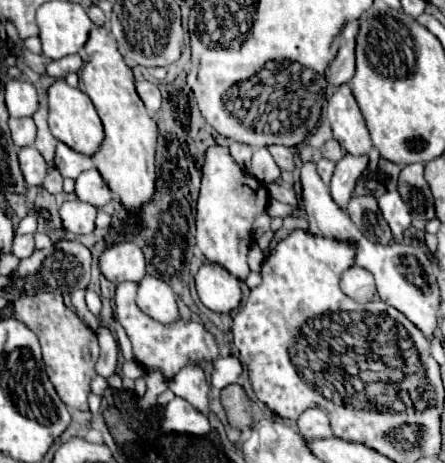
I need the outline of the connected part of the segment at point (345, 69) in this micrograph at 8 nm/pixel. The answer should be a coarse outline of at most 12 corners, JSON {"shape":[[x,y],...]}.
{"shape":[[359,21],[341,31],[339,53],[327,67],[327,81],[339,87],[355,73]]}

